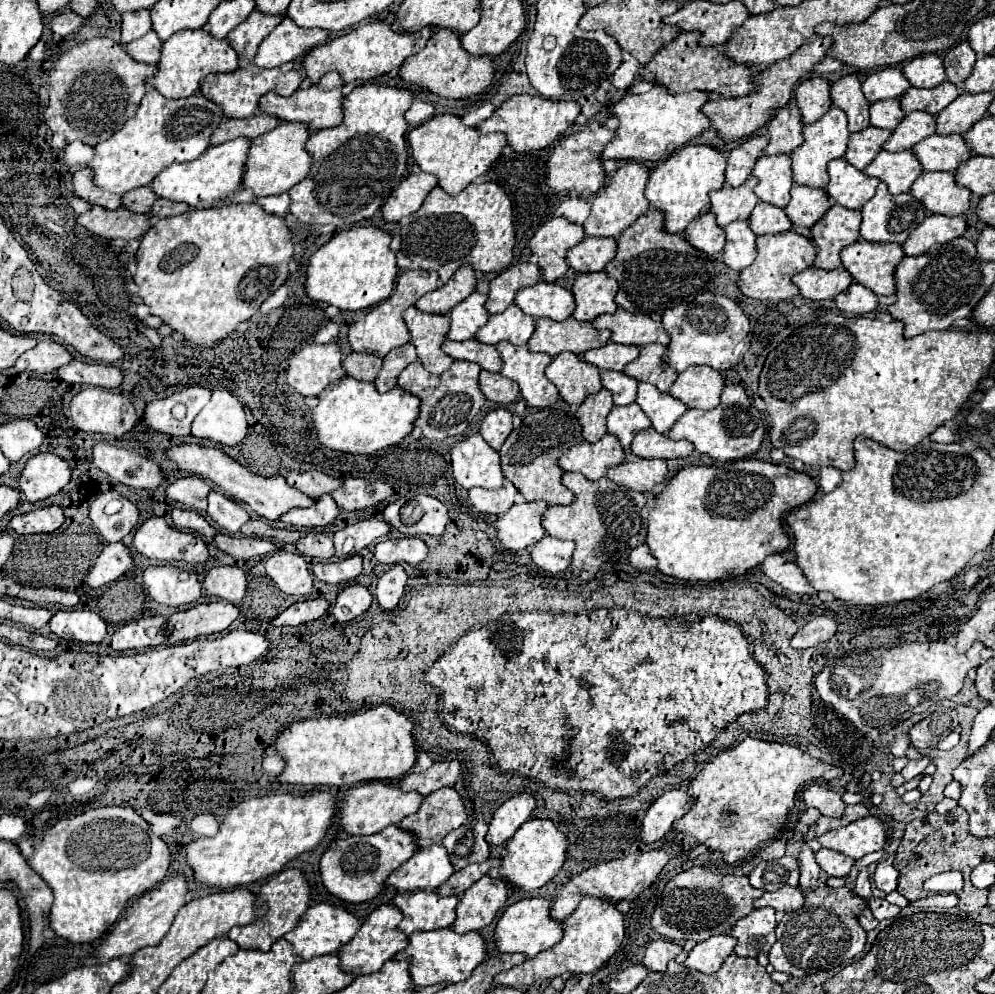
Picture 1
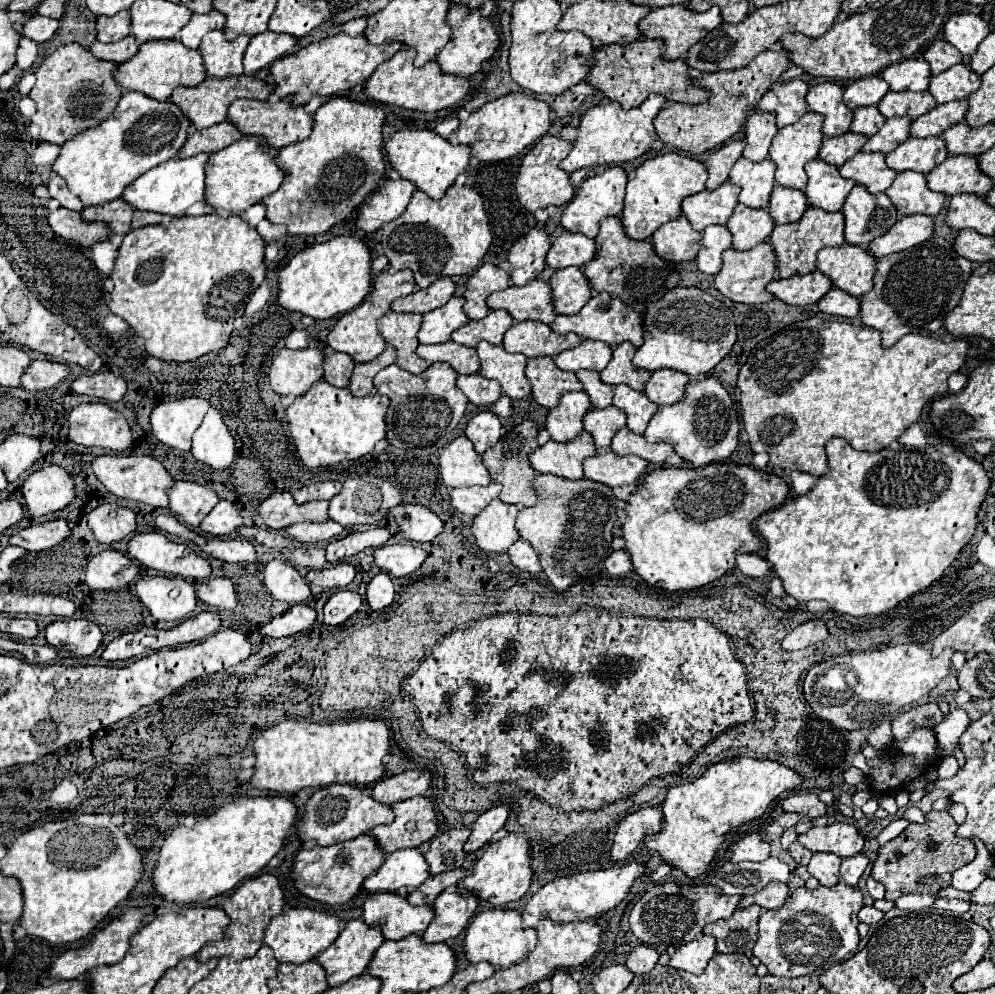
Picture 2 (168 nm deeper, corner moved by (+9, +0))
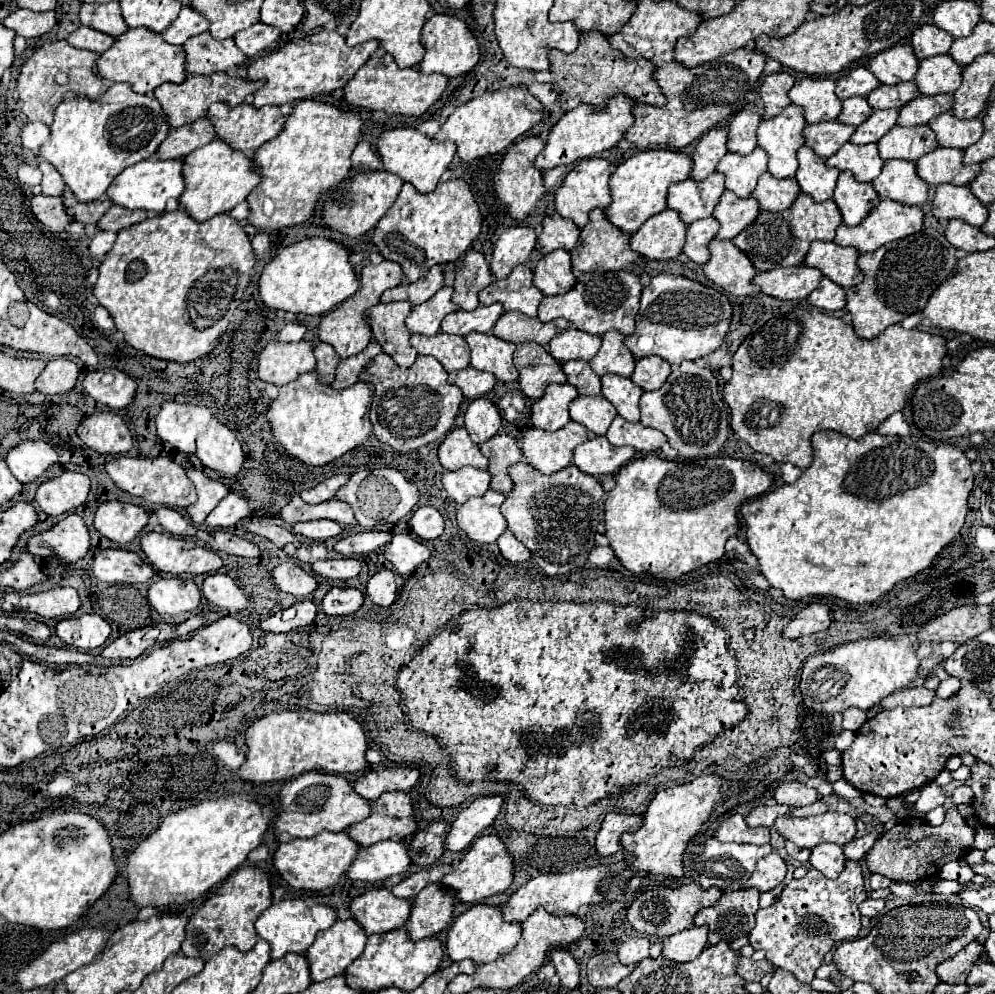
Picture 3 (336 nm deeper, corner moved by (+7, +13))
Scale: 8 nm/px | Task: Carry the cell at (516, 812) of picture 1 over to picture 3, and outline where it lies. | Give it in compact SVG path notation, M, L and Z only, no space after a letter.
M477 796L451 824L451 830L445 838L445 850L459 852L471 846L471 842L493 824L501 808L499 796Z

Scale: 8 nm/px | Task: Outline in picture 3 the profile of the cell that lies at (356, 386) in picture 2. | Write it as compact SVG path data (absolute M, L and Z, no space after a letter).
M369 342L363 352L341 360L337 366L337 372L335 372L335 380L329 386L335 390L353 386L359 380L361 368L367 366L367 362L371 362L371 358L375 358L379 352L381 352L381 346L377 346L377 342Z

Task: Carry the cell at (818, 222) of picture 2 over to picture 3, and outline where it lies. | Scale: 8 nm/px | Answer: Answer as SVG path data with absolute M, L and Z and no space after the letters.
M799 194L797 200L783 212L767 212L761 210L759 216L741 230L731 242L751 258L757 272L767 272L777 266L799 266L809 250L809 244L813 240L833 240L835 230L841 224L839 208L833 200L825 202L813 202L807 194Z

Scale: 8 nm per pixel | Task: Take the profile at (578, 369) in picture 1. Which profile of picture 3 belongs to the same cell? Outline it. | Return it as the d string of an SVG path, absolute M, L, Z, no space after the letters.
M535 342L519 344L513 354L513 364L519 372L517 382L521 386L521 392L531 400L541 398L549 384L565 382L565 374L561 374L561 364Z

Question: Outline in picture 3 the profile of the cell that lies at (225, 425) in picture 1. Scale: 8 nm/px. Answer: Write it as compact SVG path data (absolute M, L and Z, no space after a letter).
M215 418L209 422L209 430L197 438L197 458L203 466L229 478L237 476L245 468L245 456L239 440Z

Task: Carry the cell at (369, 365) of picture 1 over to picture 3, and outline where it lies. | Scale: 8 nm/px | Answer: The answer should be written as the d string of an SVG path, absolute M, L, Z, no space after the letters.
M319 342L313 350L315 354L315 360L317 360L317 366L315 366L315 372L319 376L319 382L321 384L331 384L333 378L335 378L335 368L339 364L339 358L335 354L335 350L329 346L329 344L323 344Z

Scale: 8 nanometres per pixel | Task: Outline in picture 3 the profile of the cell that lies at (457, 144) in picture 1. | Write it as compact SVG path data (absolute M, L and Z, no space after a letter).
M393 128L385 130L377 138L377 154L381 156L385 172L397 174L403 182L413 184L417 192L427 194L437 186L441 174L447 170L449 162L455 156L455 148L451 142L433 142L431 138L413 128Z

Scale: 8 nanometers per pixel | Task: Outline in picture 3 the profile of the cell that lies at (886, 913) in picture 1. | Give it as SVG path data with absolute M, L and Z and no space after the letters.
M867 898L865 902L861 902L861 906L859 906L859 912L863 914L863 916L867 916L867 918L873 918L873 916L877 916L881 910L883 910L883 900L873 900L873 898Z

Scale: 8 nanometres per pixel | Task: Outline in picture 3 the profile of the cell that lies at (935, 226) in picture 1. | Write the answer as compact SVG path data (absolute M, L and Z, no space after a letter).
M881 200L857 226L841 224L837 228L835 244L839 244L839 246L851 246L859 254L867 254L871 250L877 250L883 244L889 244L889 242L895 242L895 240L901 240L901 238L905 238L909 234L919 232L921 226L923 226L923 212L921 212L921 208L917 208L917 206L905 206L905 204L893 202L893 200Z

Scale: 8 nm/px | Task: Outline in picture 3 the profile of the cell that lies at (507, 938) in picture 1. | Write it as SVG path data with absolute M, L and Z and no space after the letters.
M475 904L471 906L465 914L457 916L451 924L451 928L447 930L447 942L445 942L445 950L451 962L459 962L459 960L473 960L477 966L493 962L497 958L501 958L503 954L509 954L513 950L513 946L517 944L517 938L521 936L521 926L519 924L509 924L501 918L499 908L489 906L489 904Z

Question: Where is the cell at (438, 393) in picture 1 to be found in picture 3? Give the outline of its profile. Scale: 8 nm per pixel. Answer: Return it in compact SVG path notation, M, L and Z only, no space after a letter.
M379 354L363 368L359 378L363 382L371 382L375 388L373 402L369 406L369 420L373 422L373 436L377 440L383 440L383 444L389 444L395 452L411 452L411 450L418 450L421 446L429 444L429 442L441 440L451 430L453 420L455 420L459 406L461 406L461 400L463 400L461 390L453 384L447 384L445 368L435 358L429 358L429 356L417 356L413 366L401 368L393 360L389 360L387 354Z

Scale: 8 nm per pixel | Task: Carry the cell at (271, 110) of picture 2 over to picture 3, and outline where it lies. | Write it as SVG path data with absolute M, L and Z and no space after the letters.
M217 102L217 104L209 106L207 118L209 118L209 122L213 124L215 134L217 134L219 140L227 142L233 150L239 150L239 152L243 152L243 154L251 154L251 152L255 152L261 144L269 142L271 138L275 138L275 136L281 132L281 128L283 128L287 116L283 116L277 106L253 108L251 104L239 104L239 106L235 106L235 108L231 108L231 106L225 106L223 102Z

